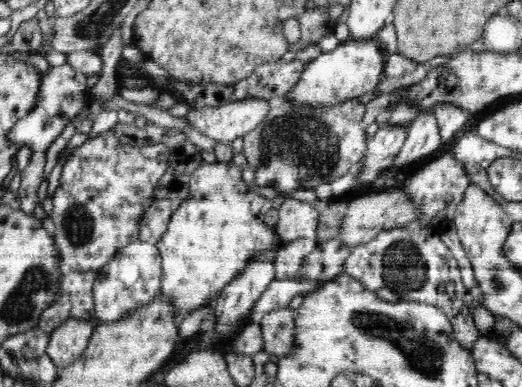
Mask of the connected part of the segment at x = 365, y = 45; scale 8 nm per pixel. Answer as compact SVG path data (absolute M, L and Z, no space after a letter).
M348 39L330 52L323 52L313 61L305 64L302 81L286 95L285 99L296 101L298 105L335 105L347 99L359 98L372 92L380 83L385 59L382 49L372 39Z

